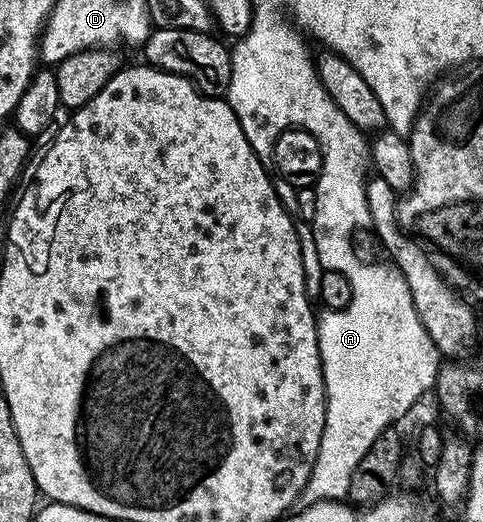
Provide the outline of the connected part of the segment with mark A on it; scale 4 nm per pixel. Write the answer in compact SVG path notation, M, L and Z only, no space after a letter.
M256 17L250 26L250 34L243 35L241 39L233 44L230 52L230 60L232 61L232 81L228 85L224 96L230 108L236 113L236 117L240 121L240 129L244 129L244 137L248 137L248 145L252 145L252 149L256 153L256 157L263 161L270 161L274 158L274 146L280 137L280 133L289 131L292 127L301 127L303 131L312 133L312 137L316 137L316 141L322 147L322 172L318 178L318 182L314 187L316 193L316 213L312 220L314 226L314 251L318 254L319 268L322 271L335 271L336 273L344 273L344 277L348 277L348 285L352 285L352 301L348 301L348 305L342 311L323 310L317 316L318 324L318 348L320 349L320 357L322 358L322 376L326 382L326 428L324 429L324 437L320 441L320 453L316 457L316 465L312 469L310 479L306 483L306 487L302 490L300 499L303 504L323 503L325 499L336 499L339 501L345 500L348 496L348 485L352 481L352 469L356 469L356 465L360 465L360 461L364 457L364 453L368 453L368 449L372 449L372 441L376 441L376 437L380 437L382 431L387 430L397 421L401 415L406 415L414 407L414 402L425 393L426 390L433 388L438 381L438 369L440 366L440 354L432 337L428 337L428 333L424 329L424 325L420 321L420 317L416 313L416 305L412 305L412 293L408 289L408 285L404 281L404 277L398 272L397 267L389 262L383 263L362 263L360 256L354 252L354 243L350 240L350 234L353 231L358 231L361 227L364 229L370 227L370 213L368 211L368 197L366 196L366 185L368 182L368 174L366 175L366 167L368 171L368 139L363 132L358 130L358 127L352 123L337 107L336 103L329 96L328 91L321 84L321 79L318 76L318 71L315 67L315 56L310 56L310 51L306 48L306 43L302 40L302 35L289 23L286 19L262 19Z

